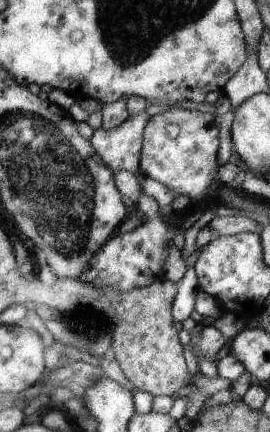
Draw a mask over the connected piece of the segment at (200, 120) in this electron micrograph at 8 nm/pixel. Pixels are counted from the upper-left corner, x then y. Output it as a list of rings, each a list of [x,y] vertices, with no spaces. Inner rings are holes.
[[[163,107],[162,112],[151,116],[142,133],[141,173],[166,185],[176,196],[198,199],[197,195],[209,193],[217,177],[219,127],[213,121],[215,116],[181,107]]]

